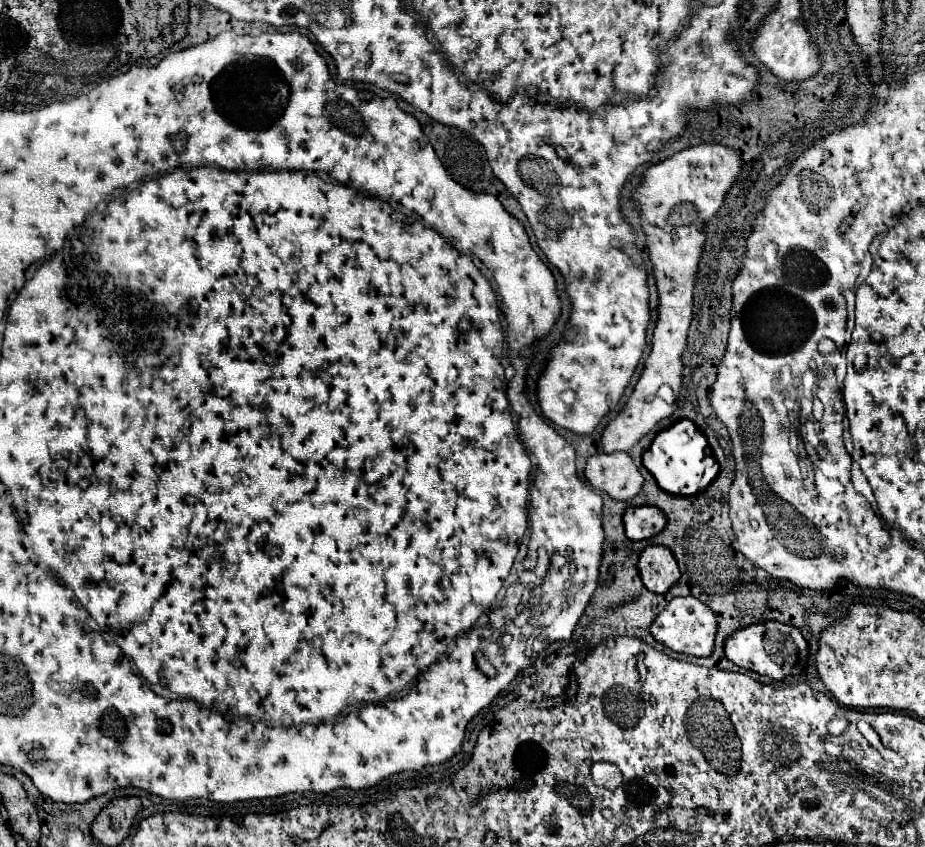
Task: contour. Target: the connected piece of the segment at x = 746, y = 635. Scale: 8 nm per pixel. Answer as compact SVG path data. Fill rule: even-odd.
M762 623L736 631L724 643L726 657L742 669L750 669L776 681L782 681L788 675L800 675L800 667L782 667L770 659L770 655L764 651L764 633L766 627Z

